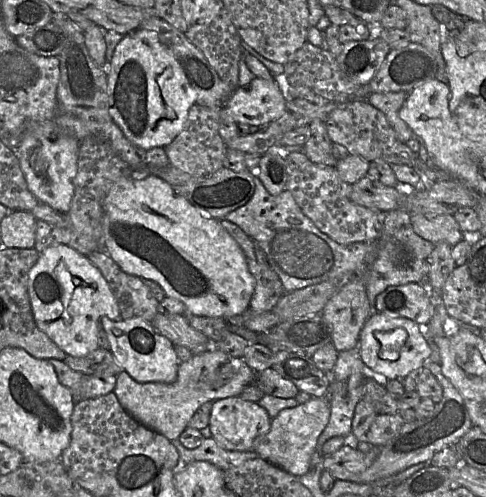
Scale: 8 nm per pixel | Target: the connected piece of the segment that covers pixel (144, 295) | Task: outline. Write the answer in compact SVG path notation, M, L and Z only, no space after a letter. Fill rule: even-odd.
M105 250L92 252L87 257L108 282L121 318L140 317L151 323L159 312L159 301L145 285L144 279L124 272Z

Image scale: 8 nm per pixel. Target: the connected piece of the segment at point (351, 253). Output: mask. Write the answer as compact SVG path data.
M253 175L255 190L251 199L243 206L228 213L225 220L239 226L265 253L269 266L279 276L286 292L291 292L324 281L337 285L337 290L353 280L363 281L371 314L377 312L375 300L379 293L389 286L408 283L426 284L430 270L430 255L434 245L415 233L410 225L403 225L389 239L364 241L342 245L321 232L302 212L291 192L287 189L278 195L271 195L257 176Z

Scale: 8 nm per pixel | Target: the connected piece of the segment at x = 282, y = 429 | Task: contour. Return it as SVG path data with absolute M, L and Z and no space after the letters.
M312 397L306 403L281 410L271 420L269 432L256 440L253 451L258 454L258 458L262 458L296 477L304 475L309 470L318 437L329 421L330 409L327 397Z

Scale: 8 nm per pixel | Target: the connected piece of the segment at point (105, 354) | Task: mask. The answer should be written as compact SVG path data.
M98 347L84 357L67 355L63 360L72 370L83 375L113 374L118 375L123 368L117 363L110 350Z

